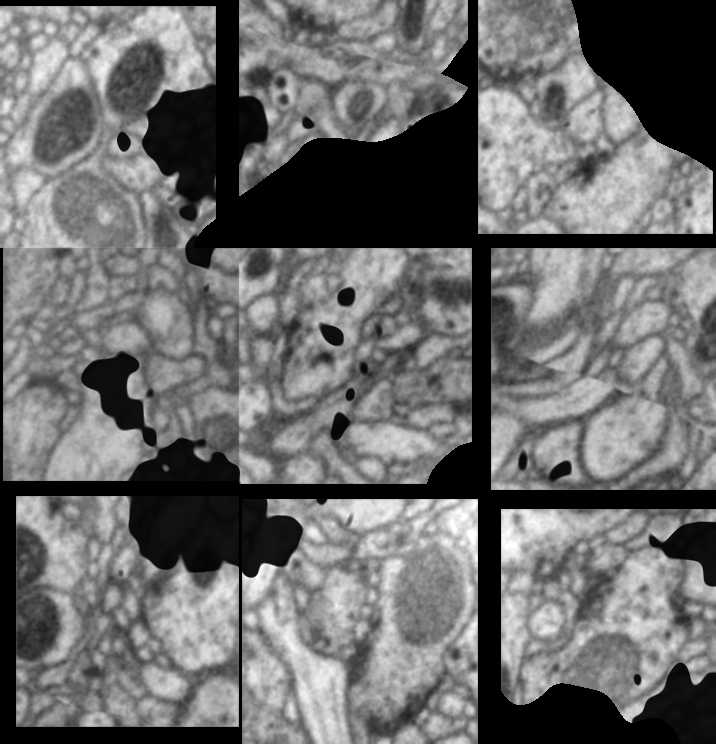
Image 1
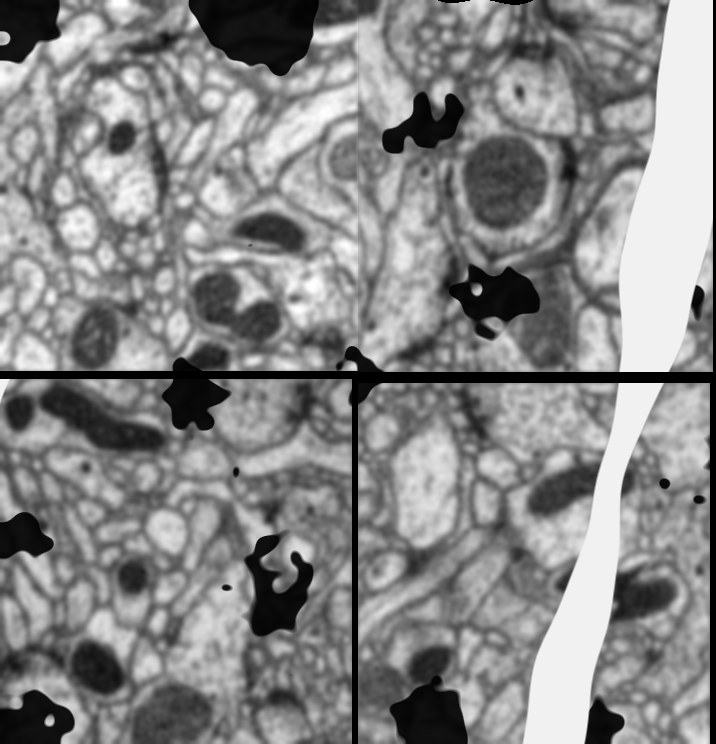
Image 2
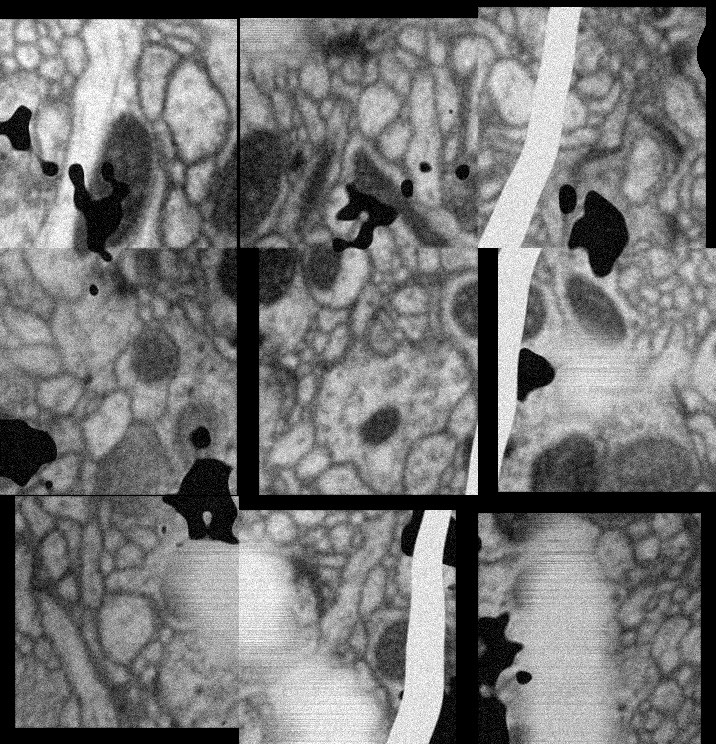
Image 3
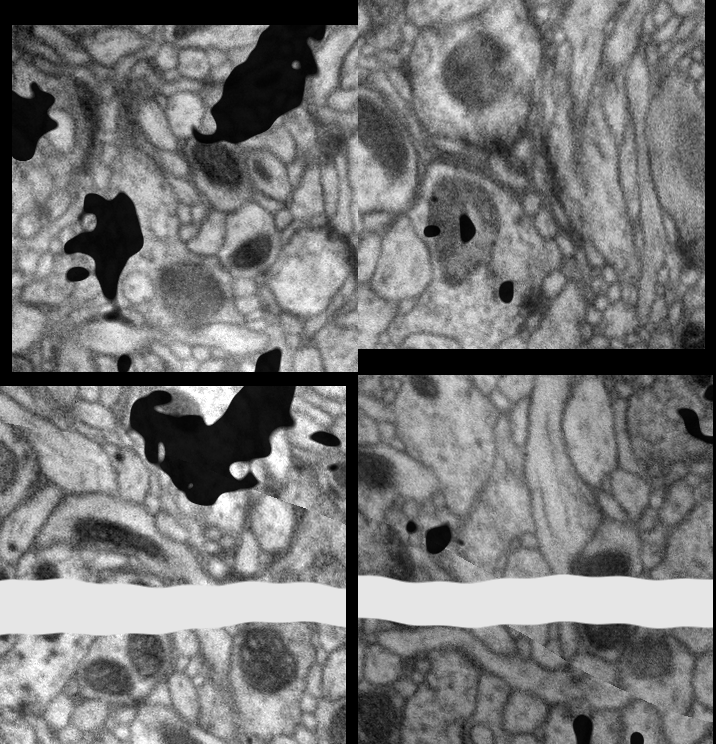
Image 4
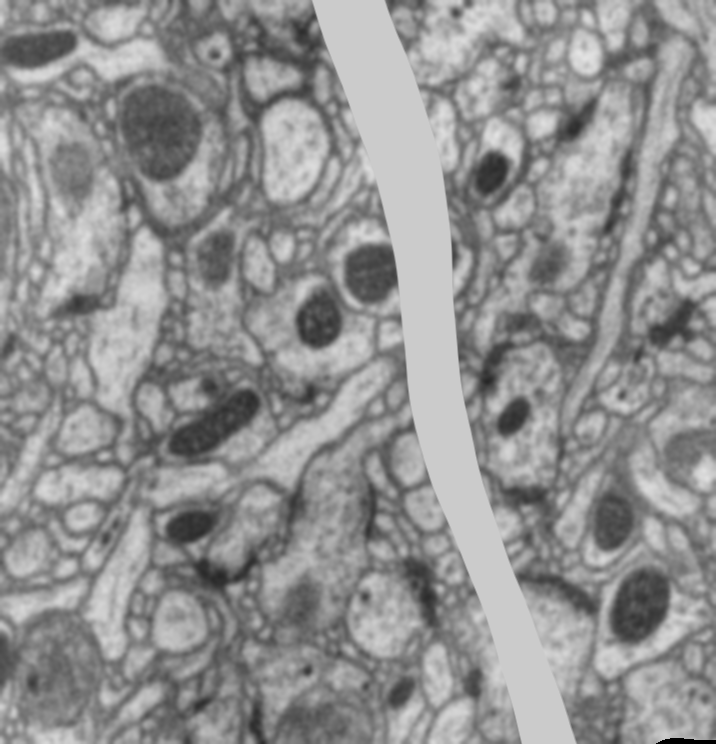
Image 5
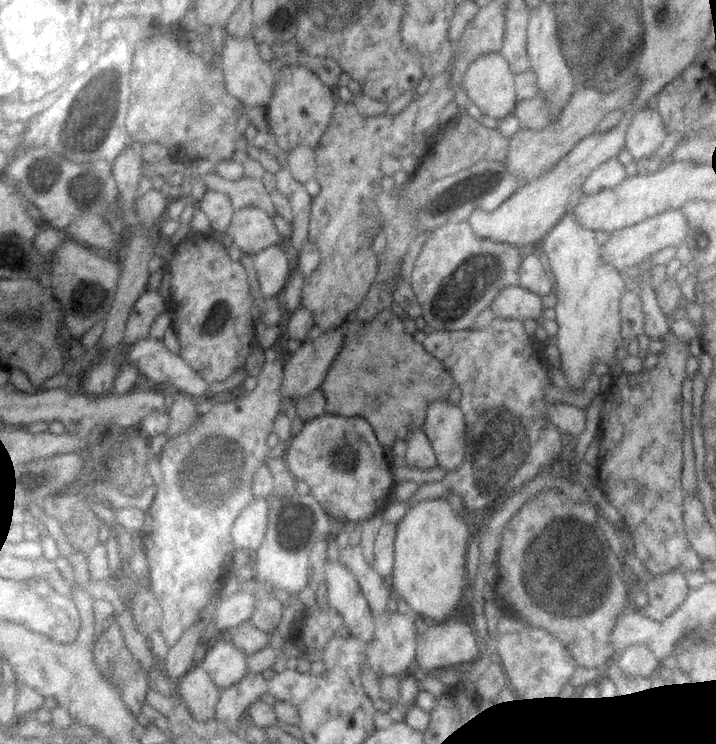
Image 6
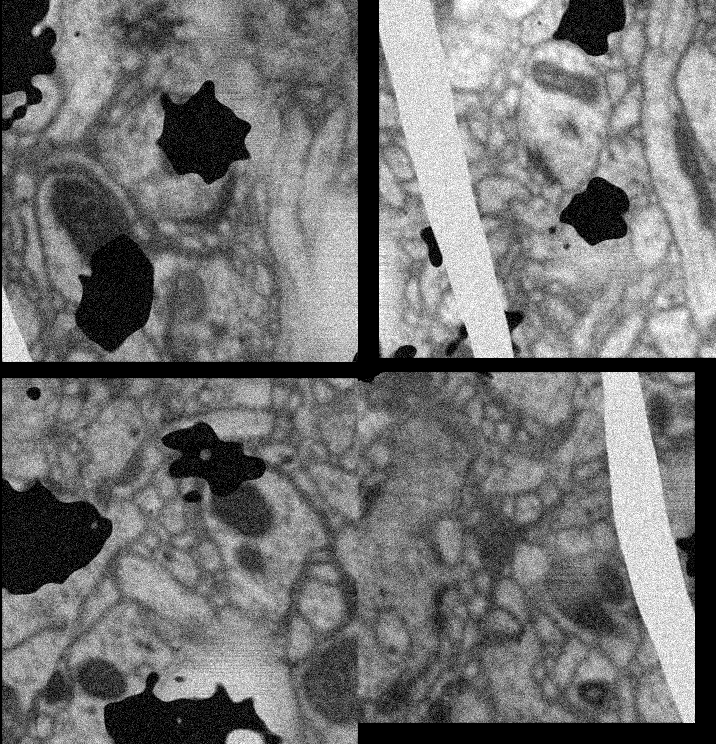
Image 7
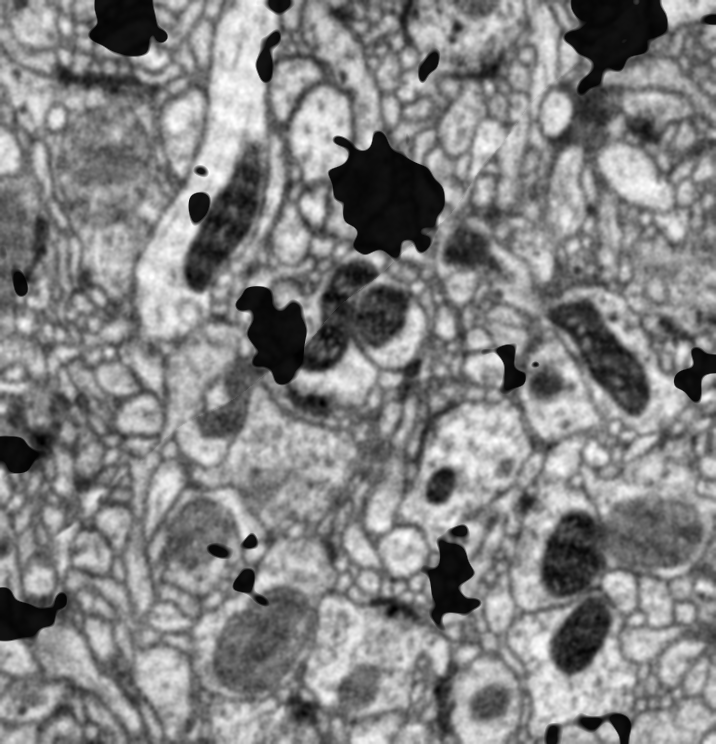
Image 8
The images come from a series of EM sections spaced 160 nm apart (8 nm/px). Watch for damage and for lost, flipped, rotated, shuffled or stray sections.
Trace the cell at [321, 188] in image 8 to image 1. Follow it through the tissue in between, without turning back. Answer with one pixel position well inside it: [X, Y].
[637, 357]

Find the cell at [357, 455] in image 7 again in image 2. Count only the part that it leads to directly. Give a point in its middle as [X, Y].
[560, 517]

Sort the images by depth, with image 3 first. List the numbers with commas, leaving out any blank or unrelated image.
3, 8, 1, 5, 6, 2, 4, 7

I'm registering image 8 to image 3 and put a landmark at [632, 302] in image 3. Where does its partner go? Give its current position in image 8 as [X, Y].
[663, 376]

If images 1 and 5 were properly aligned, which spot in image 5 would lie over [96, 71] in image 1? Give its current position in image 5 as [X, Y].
[610, 561]

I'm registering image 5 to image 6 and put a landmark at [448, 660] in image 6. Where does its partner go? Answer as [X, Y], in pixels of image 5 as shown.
[289, 53]

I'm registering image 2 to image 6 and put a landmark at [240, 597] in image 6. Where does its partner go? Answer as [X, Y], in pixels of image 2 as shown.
[158, 598]

